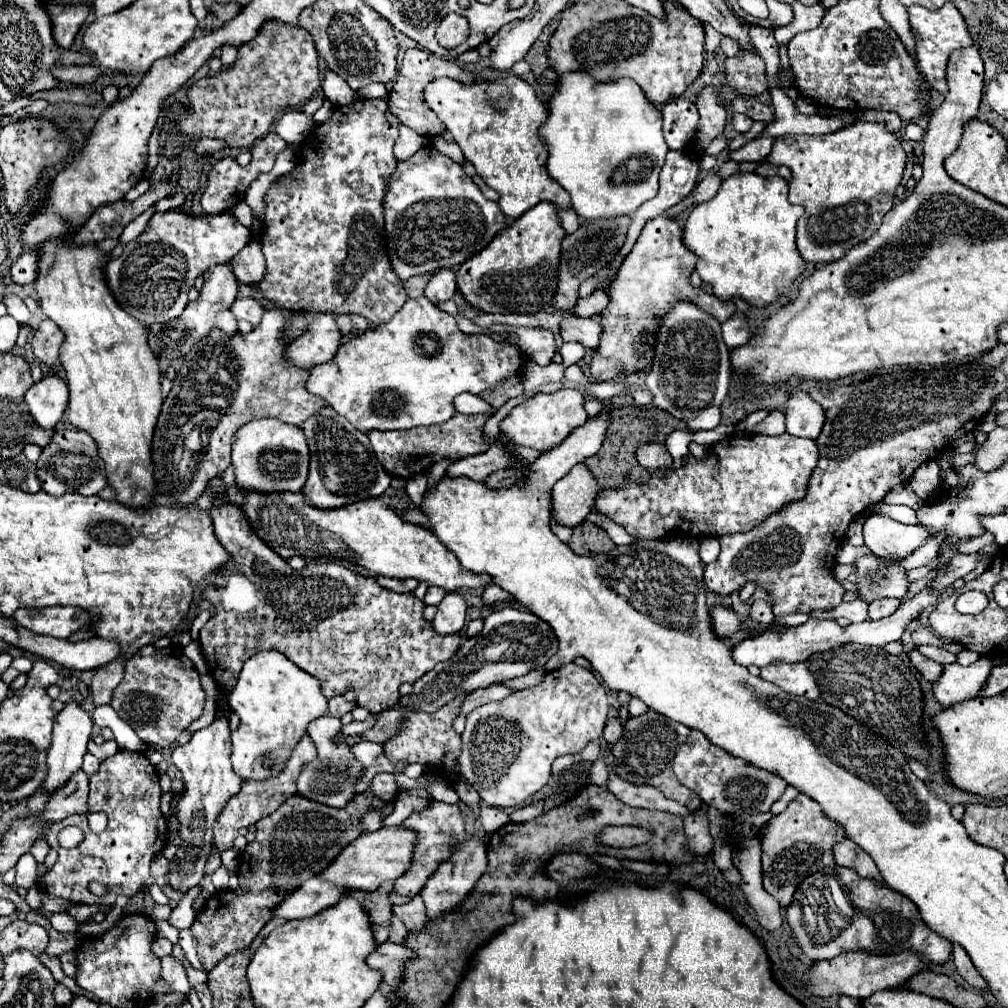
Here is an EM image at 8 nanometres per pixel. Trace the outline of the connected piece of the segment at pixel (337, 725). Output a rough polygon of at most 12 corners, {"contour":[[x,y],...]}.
{"contour":[[319,717],[307,733],[317,759],[303,767],[297,795],[341,809],[357,795],[363,765],[335,743],[341,721]]}

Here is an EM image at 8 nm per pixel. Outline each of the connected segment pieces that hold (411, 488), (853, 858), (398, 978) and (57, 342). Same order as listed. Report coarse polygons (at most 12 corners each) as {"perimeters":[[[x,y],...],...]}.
{"perimeters":[[[425,473],[408,480],[405,492],[416,507],[426,487]],[[847,837],[835,861],[859,877],[883,883],[873,859]],[[383,943],[367,957],[397,991],[415,953],[405,945]],[[51,319],[37,325],[35,357],[55,369],[65,335]]]}

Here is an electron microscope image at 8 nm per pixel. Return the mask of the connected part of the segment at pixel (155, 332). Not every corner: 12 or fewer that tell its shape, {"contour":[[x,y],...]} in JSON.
{"contour":[[231,263],[203,273],[181,317],[149,327],[163,371],[191,351],[237,299]]}

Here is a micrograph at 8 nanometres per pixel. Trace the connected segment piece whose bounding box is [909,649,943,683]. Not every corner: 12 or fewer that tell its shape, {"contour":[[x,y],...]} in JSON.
{"contour":[[909,651],[915,667],[929,683],[943,673],[943,665]]}

